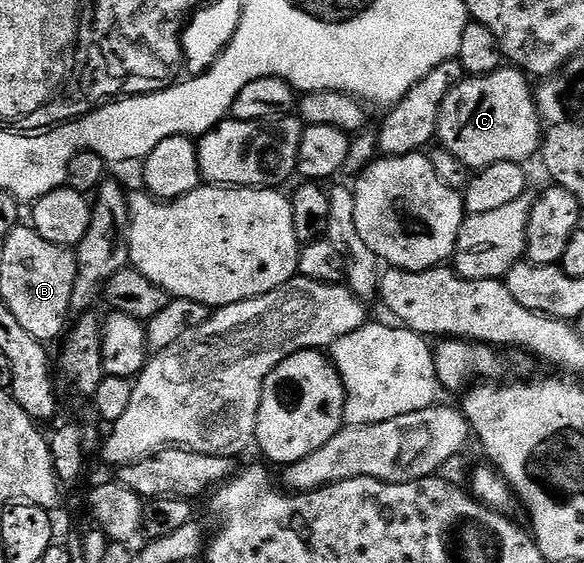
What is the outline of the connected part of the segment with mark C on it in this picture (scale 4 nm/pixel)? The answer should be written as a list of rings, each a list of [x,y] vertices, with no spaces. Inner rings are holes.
[[[501,66],[496,72],[485,76],[468,76],[455,84],[446,94],[446,102],[442,102],[442,110],[438,118],[436,135],[439,147],[450,150],[454,158],[466,162],[470,170],[489,168],[498,162],[514,162],[524,164],[532,155],[542,148],[542,125],[540,111],[536,105],[533,85],[529,77],[515,66]]]

